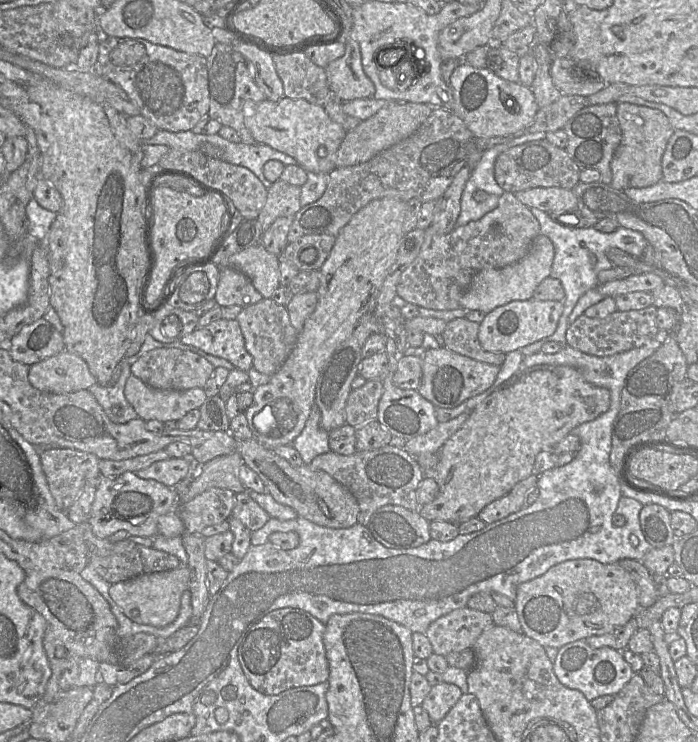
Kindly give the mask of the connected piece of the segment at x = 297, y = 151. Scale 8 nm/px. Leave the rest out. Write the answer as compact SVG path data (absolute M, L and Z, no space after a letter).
M286 96L279 101L264 99L256 104L245 116L245 125L258 144L266 144L293 157L304 170L317 174L330 173L336 168L337 151L347 133L340 124L328 116L323 106L312 104L305 99L292 99Z

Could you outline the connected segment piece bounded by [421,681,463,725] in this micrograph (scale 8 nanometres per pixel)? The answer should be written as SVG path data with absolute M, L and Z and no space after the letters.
M443 681L440 684L431 686L421 707L427 711L433 725L435 725L447 715L462 694L463 693L458 686Z

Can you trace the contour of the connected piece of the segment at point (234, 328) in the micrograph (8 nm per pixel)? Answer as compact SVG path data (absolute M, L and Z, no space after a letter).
M219 319L181 337L180 342L207 354L229 361L235 368L248 372L253 357L245 347L244 336L236 319Z

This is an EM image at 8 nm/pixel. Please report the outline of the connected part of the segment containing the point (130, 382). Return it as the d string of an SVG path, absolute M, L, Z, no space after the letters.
M133 374L127 379L124 395L145 422L178 421L189 411L199 409L207 399L203 388L159 390L146 385Z

